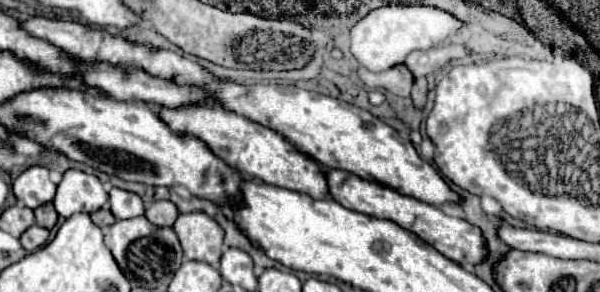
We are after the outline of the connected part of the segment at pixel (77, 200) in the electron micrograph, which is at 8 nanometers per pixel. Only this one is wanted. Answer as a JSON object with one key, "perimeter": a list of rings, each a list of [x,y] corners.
{"perimeter":[[[67,169],[61,183],[57,185],[57,195],[53,205],[61,217],[71,217],[75,213],[93,213],[107,205],[107,191],[103,183],[89,173],[79,169]]]}

